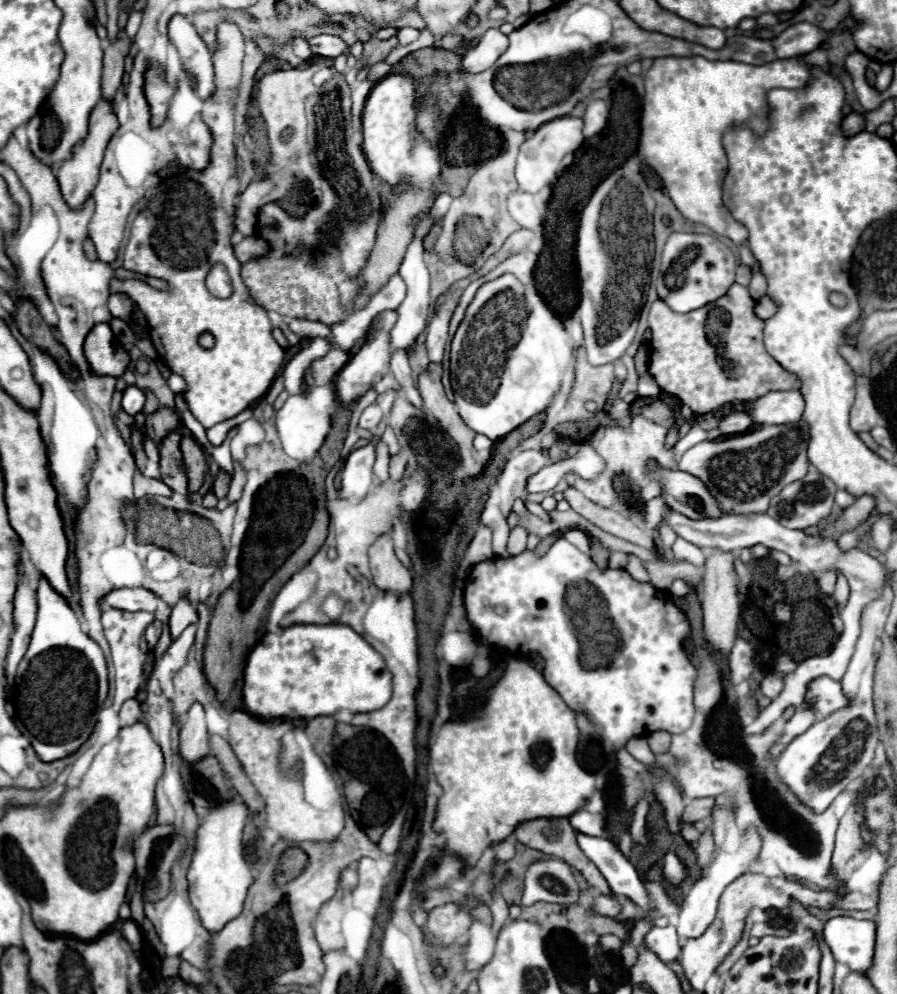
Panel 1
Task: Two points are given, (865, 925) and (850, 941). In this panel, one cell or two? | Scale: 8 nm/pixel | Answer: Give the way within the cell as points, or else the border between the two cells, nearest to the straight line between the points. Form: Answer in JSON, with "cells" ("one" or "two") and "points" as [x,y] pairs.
{"cells":"one","points":[[859,936]]}

